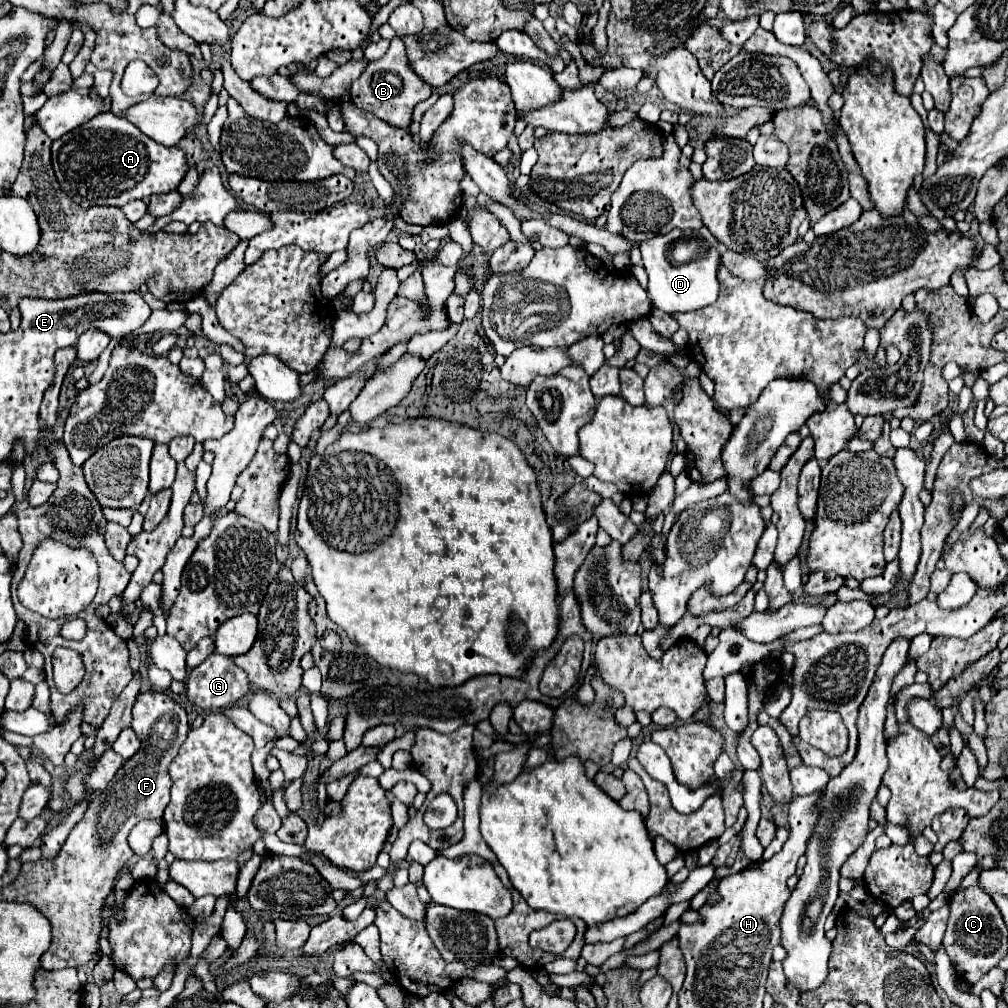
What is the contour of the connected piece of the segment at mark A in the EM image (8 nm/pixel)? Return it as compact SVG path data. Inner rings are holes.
M106 112L52 142L52 168L62 190L80 206L124 206L130 200L144 200L152 194L166 194L178 188L186 174L186 156L178 148L168 148L150 140L126 118Z

